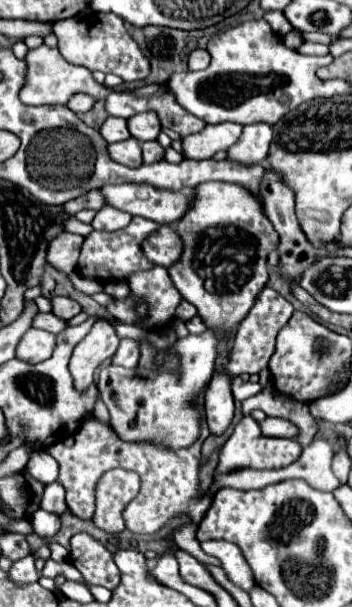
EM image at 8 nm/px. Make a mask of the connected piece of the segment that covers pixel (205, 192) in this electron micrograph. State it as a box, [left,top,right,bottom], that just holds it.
[169,181,279,435]

